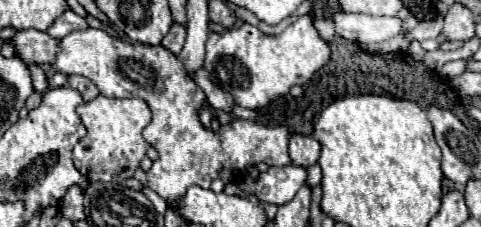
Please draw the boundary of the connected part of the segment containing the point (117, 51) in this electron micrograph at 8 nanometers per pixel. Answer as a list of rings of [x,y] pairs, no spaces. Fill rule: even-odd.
[[[88,28],[82,32],[70,32],[60,40],[60,54],[56,54],[56,60],[52,62],[52,68],[62,74],[80,74],[96,84],[100,94],[110,98],[130,98],[138,96],[144,98],[146,104],[152,110],[152,122],[144,128],[144,138],[148,144],[152,144],[158,150],[158,160],[148,170],[148,188],[154,190],[158,196],[166,200],[168,206],[176,204],[188,190],[188,186],[200,186],[210,188],[212,180],[218,176],[220,168],[230,168],[234,174],[242,174],[246,166],[254,166],[258,162],[266,162],[268,166],[288,166],[288,128],[284,126],[262,126],[252,120],[240,120],[234,118],[232,124],[220,126],[220,132],[214,134],[212,130],[206,130],[198,120],[198,108],[202,106],[202,90],[196,86],[196,82],[186,76],[182,62],[164,46],[144,46],[144,44],[130,44],[124,40],[116,40],[104,30]]]

